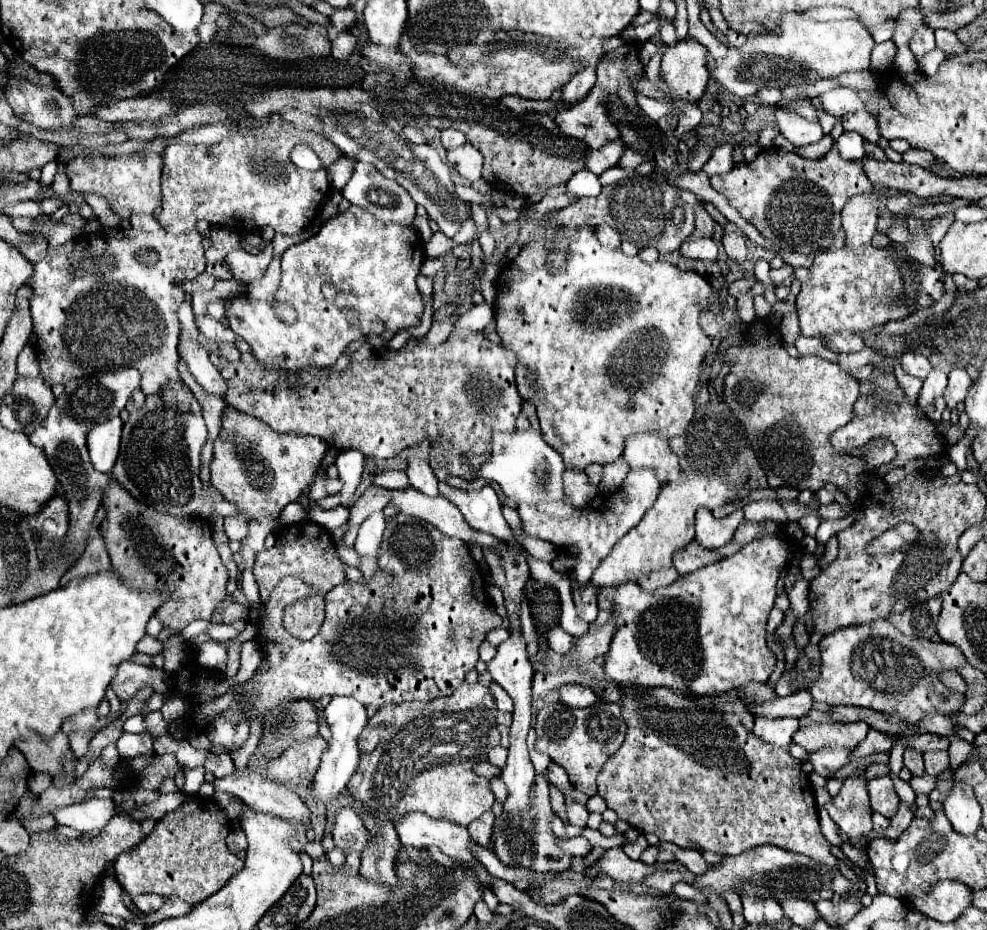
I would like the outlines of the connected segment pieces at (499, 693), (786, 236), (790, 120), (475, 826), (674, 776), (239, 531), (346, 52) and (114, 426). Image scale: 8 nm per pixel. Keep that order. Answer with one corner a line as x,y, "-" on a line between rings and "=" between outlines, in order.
496,682
490,684
490,692
494,694
494,702
496,702
496,706
498,706
500,712
512,712
512,710
514,710
512,698
510,698
510,696
508,696
=
836,144
830,148
828,154
824,154
818,160
802,158
796,152
786,152
778,148
762,150
756,160
750,164
742,162
736,164
728,174
724,176
712,176
712,188
720,194
724,194
734,206
742,218
746,218
766,240
770,240
776,248
798,252
798,254
812,254
816,250
826,250
834,242
836,232
840,230
840,212
844,204
856,196
856,194
872,194
874,186
866,178
862,170
860,160
844,160
836,148
=
784,106
776,108
776,124
780,128
780,134
786,140
790,140
794,146
806,146
806,144
818,142
824,136
818,122
804,120
802,116
798,116
796,112
=
486,812
478,820
470,822
468,832
470,832
470,836
474,836
474,842
476,844
480,844
480,846
488,846
490,844
492,824
494,824
494,814
492,812
=
568,664
550,668
548,672
536,672
532,682
532,698
542,698
546,692
562,684
586,684
602,700
616,702
622,708
622,716
628,724
626,740
604,764
598,776
598,794
620,820
626,820
638,832
656,834
660,842
672,842
682,848
690,848
690,844
696,842
702,850
720,856
736,856
754,846
774,844
830,866
834,874
832,890
836,894
846,894
852,890
850,880
840,872
838,860
830,852
830,842
820,832
814,788
808,776
800,770
802,762
794,760
788,748
766,744
752,734
754,718
742,700
732,700
726,696
700,696
692,702
668,688
634,688
596,680
592,676
584,676
584,672
=
242,514
226,516
224,518
224,532
228,534
230,540
242,540
248,534
248,518
=
342,32
336,40
332,40
332,56
334,58
348,58
354,50
356,50
356,36
350,34
350,32
=
120,416
110,418
94,426
88,434
88,452
98,472
110,472
120,452
122,420

